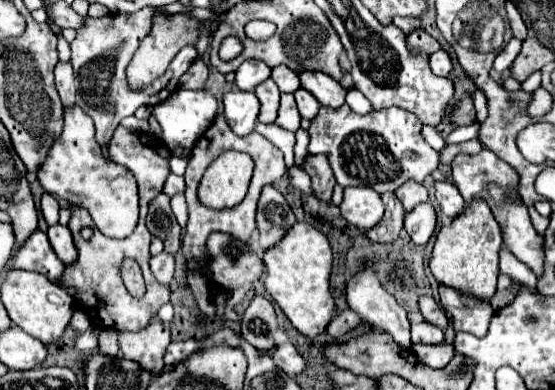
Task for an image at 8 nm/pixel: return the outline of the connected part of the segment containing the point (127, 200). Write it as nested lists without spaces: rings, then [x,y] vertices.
[[[78,105],[64,111],[64,131],[40,167],[38,181],[50,195],[58,195],[70,205],[86,209],[96,227],[108,237],[130,235],[138,223],[138,189],[134,175],[126,167],[102,159],[100,145],[94,139],[94,123]]]

